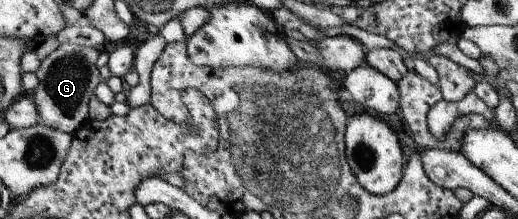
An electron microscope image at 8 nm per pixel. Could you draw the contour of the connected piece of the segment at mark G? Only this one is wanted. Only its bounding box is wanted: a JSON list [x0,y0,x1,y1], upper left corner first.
[32,43,100,134]

